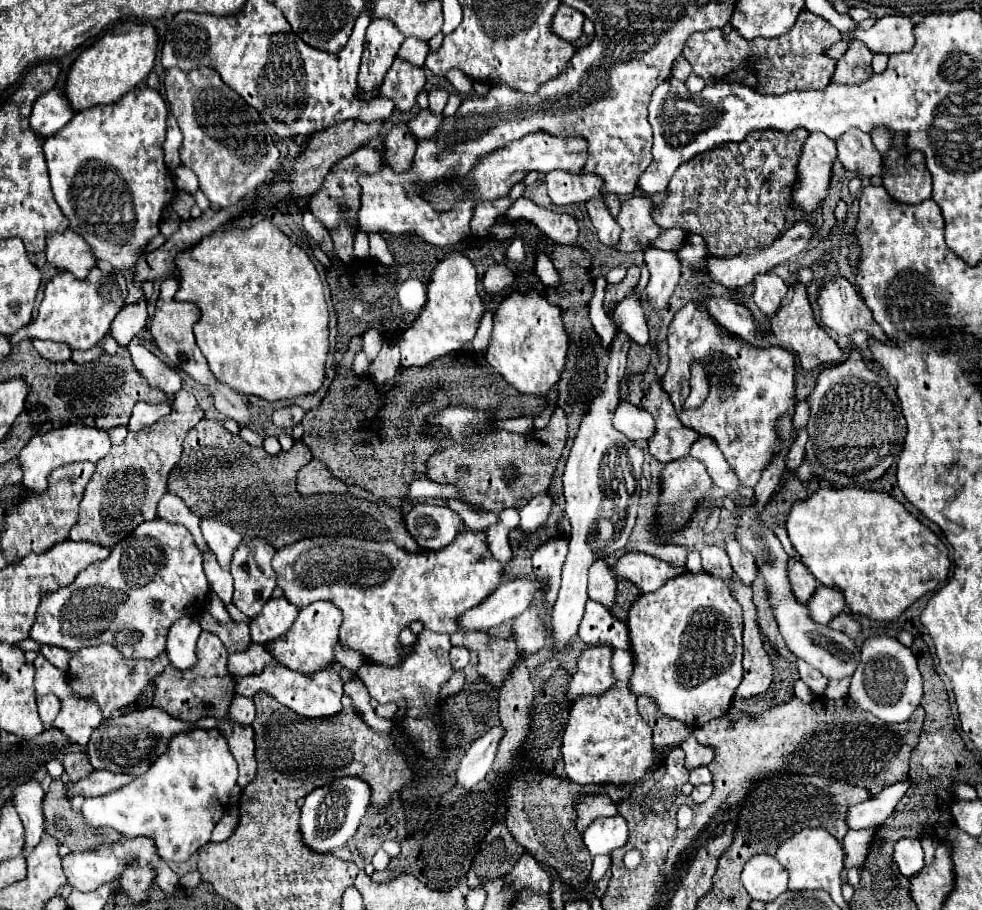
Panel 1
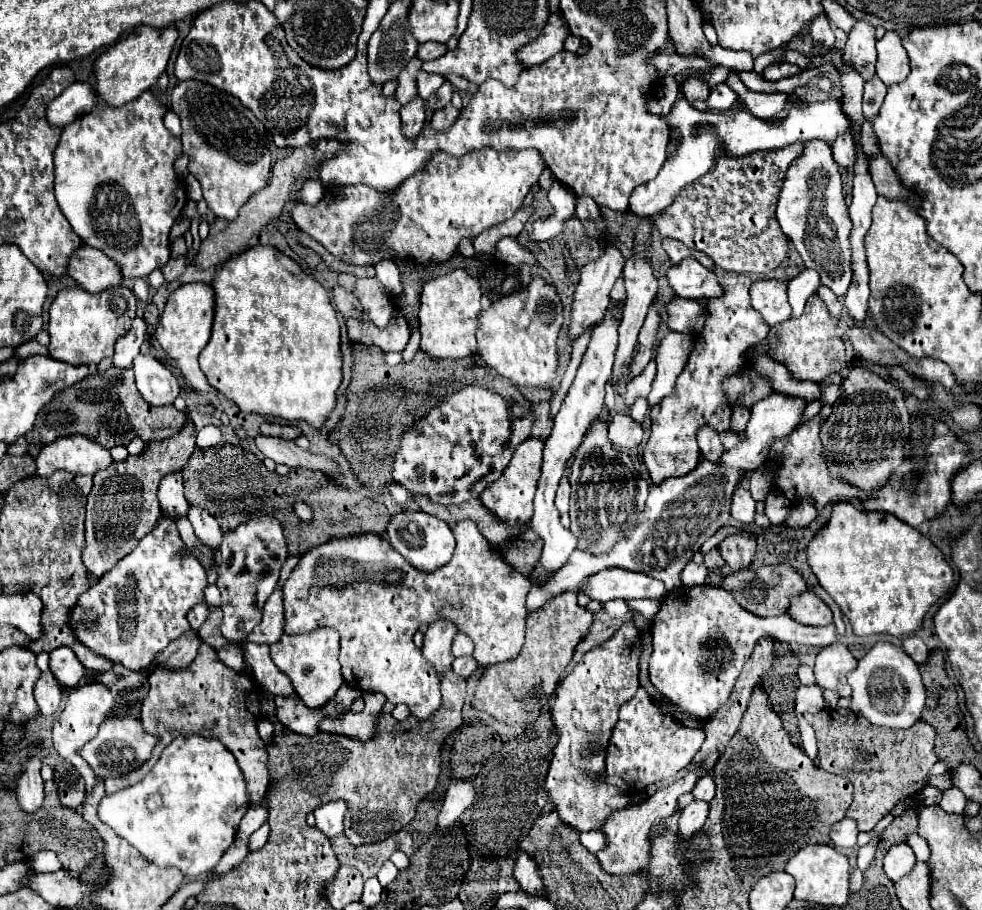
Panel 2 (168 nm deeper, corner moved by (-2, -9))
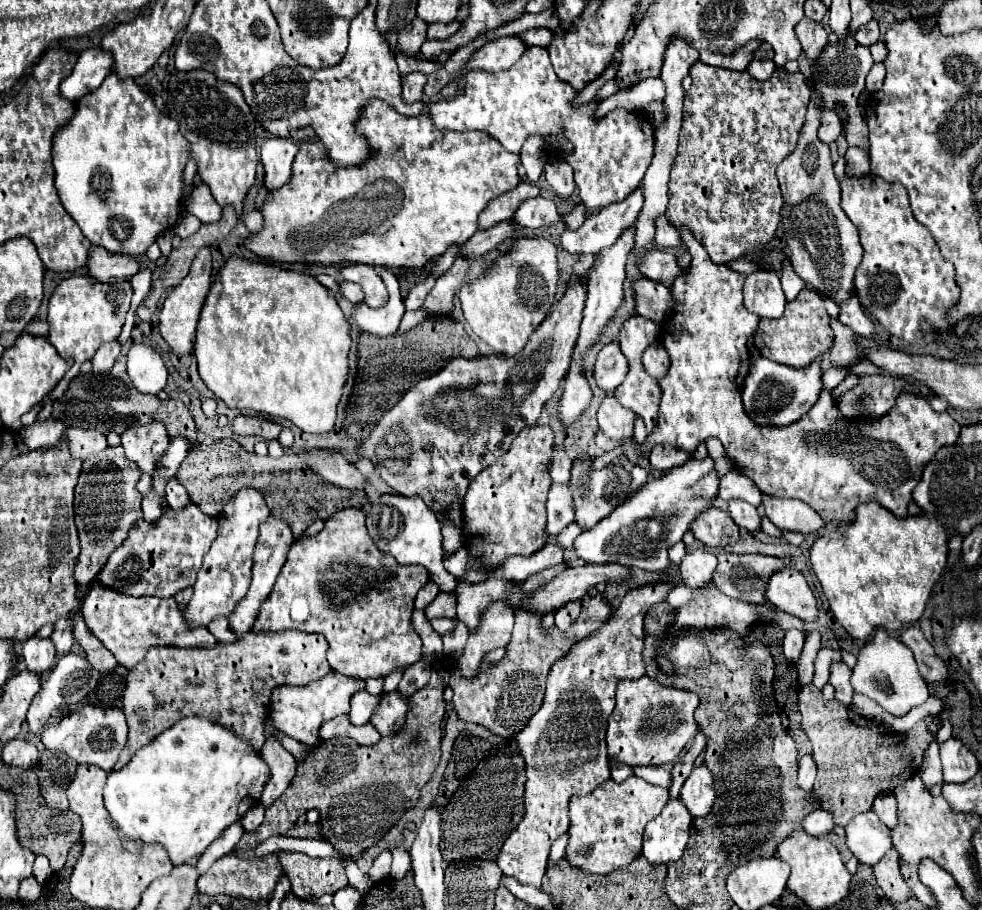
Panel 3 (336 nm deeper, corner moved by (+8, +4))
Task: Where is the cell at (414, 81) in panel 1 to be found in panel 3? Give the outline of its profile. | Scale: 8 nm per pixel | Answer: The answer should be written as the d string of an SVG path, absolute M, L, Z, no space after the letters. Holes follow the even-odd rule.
M413 20L409 24L409 28L401 30L399 32L399 40L397 40L397 46L401 48L401 54L405 56L417 56L423 40L425 40L425 28L427 24L423 20Z

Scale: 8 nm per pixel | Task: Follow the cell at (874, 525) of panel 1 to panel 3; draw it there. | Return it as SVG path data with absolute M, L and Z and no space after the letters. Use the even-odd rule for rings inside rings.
M865 502L855 508L853 522L815 540L809 560L837 622L855 640L865 640L875 628L893 632L919 620L937 578L947 566L947 538L947 530L935 520L927 520L925 516L897 518L881 504Z

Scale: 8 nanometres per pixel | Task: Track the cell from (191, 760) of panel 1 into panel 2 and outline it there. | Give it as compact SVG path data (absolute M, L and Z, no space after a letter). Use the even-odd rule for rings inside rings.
M187 735L171 741L161 751L161 759L145 775L143 781L121 789L115 795L107 795L99 805L99 819L107 823L119 837L131 843L147 861L159 867L177 867L187 879L197 879L201 875L205 877L231 847L243 813L247 813L247 809L249 797L245 789L245 777L233 753L223 747L219 739Z

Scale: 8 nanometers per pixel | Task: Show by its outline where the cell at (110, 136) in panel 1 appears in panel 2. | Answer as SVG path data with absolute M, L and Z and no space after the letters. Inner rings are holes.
M145 91L141 93L135 101L123 105L123 107L109 107L109 105L97 105L91 113L85 113L83 117L77 117L71 125L67 125L63 129L63 135L61 135L61 141L55 149L55 197L57 197L57 203L63 211L63 215L67 217L67 221L71 223L73 231L83 239L85 245L89 247L95 247L99 251L103 251L107 257L115 259L119 265L121 265L121 273L123 277L129 281L129 279L137 279L137 277L147 277L153 269L159 269L163 267L167 261L169 261L169 231L173 227L173 223L177 221L177 217L183 213L183 207L187 205L187 189L185 189L185 183L181 181L181 177L177 175L173 163L175 159L179 159L183 155L181 151L181 141L177 137L173 137L165 125L163 125L163 115L165 115L167 107L151 93L151 91Z

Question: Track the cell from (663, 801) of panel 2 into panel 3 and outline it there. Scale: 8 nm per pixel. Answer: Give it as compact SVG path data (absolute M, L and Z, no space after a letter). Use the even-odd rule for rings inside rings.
M637 776L617 784L613 780L595 788L591 794L581 798L571 798L569 804L569 844L567 860L569 864L583 868L589 874L609 874L613 870L629 866L641 856L643 830L669 800L669 790L653 786Z

